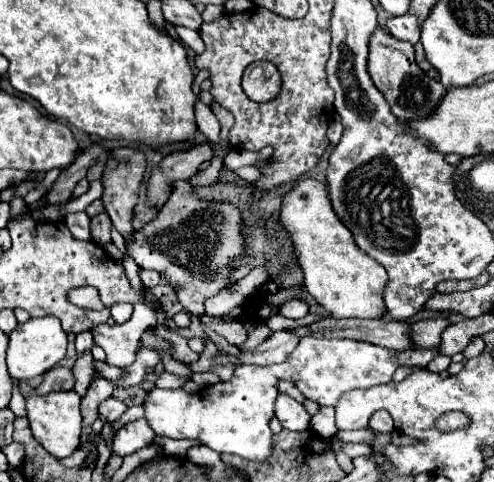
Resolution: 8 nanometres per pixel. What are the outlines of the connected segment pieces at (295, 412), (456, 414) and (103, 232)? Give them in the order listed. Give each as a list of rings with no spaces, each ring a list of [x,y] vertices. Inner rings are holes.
[[[278,395],[276,399],[276,417],[284,429],[290,431],[308,431],[310,429],[310,415],[296,399],[288,395]]]
[[[450,411],[450,413],[444,413],[438,417],[436,421],[438,429],[440,431],[454,431],[454,429],[464,429],[470,425],[470,419],[466,413],[462,411]]]
[[[106,213],[90,217],[90,233],[92,233],[92,239],[98,243],[110,241],[110,217]]]

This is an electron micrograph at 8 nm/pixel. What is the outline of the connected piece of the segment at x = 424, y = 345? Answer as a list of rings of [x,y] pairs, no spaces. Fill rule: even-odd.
[[[442,311],[436,319],[424,319],[410,323],[410,339],[414,349],[432,349],[440,345],[440,333],[450,325],[448,321],[450,311]]]

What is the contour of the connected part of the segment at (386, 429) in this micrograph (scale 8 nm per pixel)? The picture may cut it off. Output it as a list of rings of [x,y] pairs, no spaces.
[[[376,411],[370,419],[370,429],[380,431],[380,433],[392,433],[394,431],[394,421],[392,421],[392,417],[388,417],[388,413]]]

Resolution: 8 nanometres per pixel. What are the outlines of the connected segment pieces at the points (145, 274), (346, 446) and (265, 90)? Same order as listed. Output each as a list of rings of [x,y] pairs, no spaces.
[[[140,269],[138,275],[140,275],[140,281],[142,281],[142,285],[144,285],[146,289],[152,289],[152,287],[156,287],[156,285],[160,283],[160,273],[156,273],[156,271]]]
[[[342,443],[342,451],[344,451],[350,459],[354,459],[354,457],[358,457],[358,455],[368,455],[368,453],[372,453],[372,447],[366,445],[366,443]]]
[[[250,63],[244,71],[244,91],[254,101],[270,101],[280,91],[280,73],[272,63]]]

